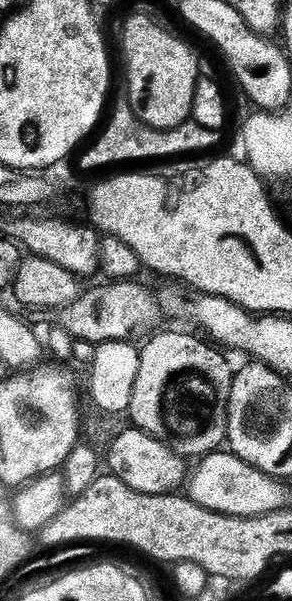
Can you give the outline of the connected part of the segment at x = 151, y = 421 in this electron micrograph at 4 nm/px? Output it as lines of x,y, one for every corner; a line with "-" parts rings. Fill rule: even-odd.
157,333
146,345
140,346
139,376
135,379
135,391
131,391
127,414
128,420
133,420
130,422
136,428
166,445
181,459
200,459
218,452
229,435
229,400
235,369
229,366
228,359
224,357
226,354
220,348
197,337
189,333

